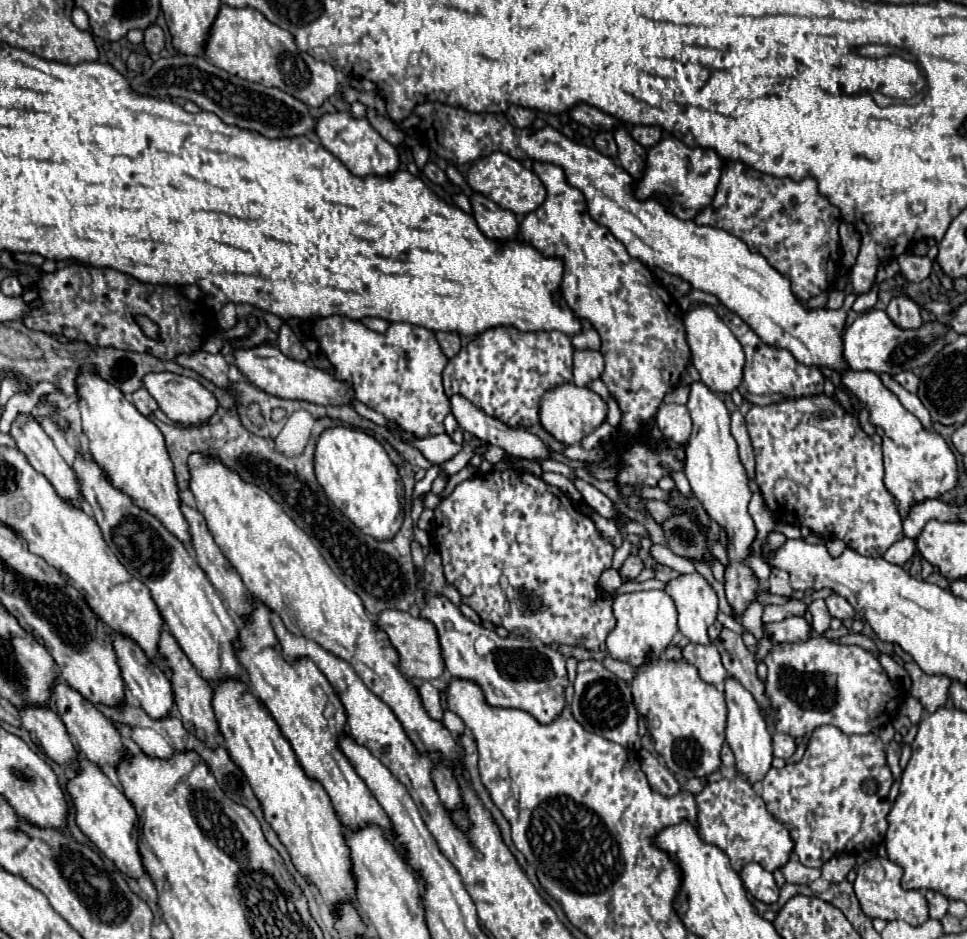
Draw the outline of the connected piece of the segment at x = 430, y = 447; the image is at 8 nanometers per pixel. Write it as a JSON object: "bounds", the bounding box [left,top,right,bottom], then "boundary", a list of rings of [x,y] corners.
{"bounds":[388,421,462,463],"boundary":[[[388,421],[388,429],[398,431],[400,439],[410,443],[412,447],[416,447],[430,463],[444,463],[446,459],[450,459],[450,457],[454,457],[456,453],[462,451],[462,445],[454,443],[446,433],[430,435],[430,437],[416,437],[414,433],[400,429],[400,425],[394,423],[394,421]]]}

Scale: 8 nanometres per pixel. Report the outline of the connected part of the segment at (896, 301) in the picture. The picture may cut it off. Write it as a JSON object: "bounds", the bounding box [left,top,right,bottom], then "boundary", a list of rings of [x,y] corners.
{"bounds":[886,297,922,327],"boundary":[[[892,297],[886,311],[890,319],[896,319],[896,323],[900,323],[900,327],[916,327],[916,323],[922,319],[918,305],[908,297]]]}

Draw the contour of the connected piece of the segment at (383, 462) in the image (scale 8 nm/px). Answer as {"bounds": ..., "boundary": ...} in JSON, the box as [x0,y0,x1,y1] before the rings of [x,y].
{"bounds":[314,427,404,541],"boundary":[[[334,427],[320,435],[314,453],[316,479],[338,507],[364,535],[376,541],[392,539],[404,519],[400,517],[400,475],[384,447],[370,435],[346,427]]]}

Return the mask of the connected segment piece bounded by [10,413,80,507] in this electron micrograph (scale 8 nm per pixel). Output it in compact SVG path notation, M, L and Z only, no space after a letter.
M20 413L20 415L12 421L10 437L16 441L16 447L28 457L30 465L32 465L36 471L40 471L42 475L46 475L46 479L56 487L58 495L60 495L62 499L68 499L70 503L76 503L76 507L80 507L80 503L78 503L78 495L80 495L78 489L80 489L80 487L78 487L76 473L74 473L72 467L60 457L58 449L54 447L52 439L44 433L44 429L40 427L40 423L38 423L32 415L24 415L24 413Z

